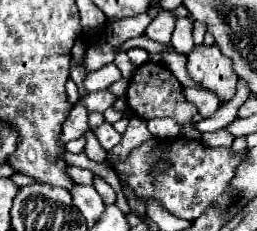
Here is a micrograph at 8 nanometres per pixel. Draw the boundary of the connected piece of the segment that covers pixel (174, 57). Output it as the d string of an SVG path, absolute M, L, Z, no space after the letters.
M172 50L172 52L160 52L160 56L162 56L166 68L172 70L172 74L180 80L180 84L184 88L190 88L190 86L198 88L198 84L194 84L194 80L190 80L190 76L186 76L186 54Z

